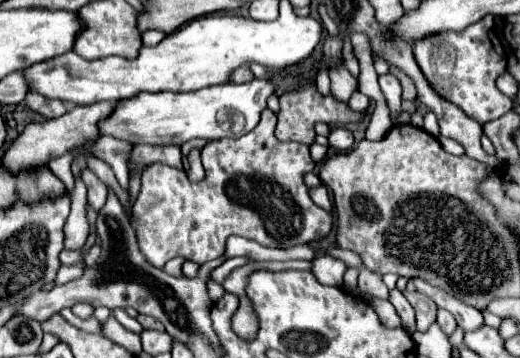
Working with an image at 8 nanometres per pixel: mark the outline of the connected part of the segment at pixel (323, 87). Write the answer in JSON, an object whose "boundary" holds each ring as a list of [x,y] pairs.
{"boundary":[[[322,66],[315,77],[316,86],[318,91],[326,96],[330,94],[330,79],[328,74],[328,69],[326,66]]]}

